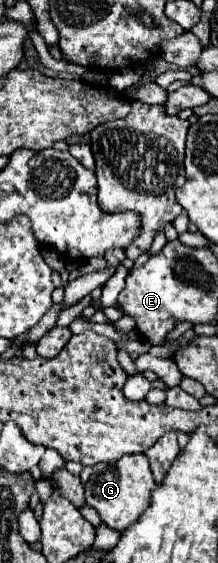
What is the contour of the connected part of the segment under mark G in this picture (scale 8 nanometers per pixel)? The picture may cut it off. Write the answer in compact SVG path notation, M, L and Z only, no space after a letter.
M125 455L113 463L97 463L93 465L91 479L85 483L85 501L99 513L101 521L111 529L123 531L133 525L141 513L151 503L151 489L155 487L153 473L149 471L147 457L141 455Z

